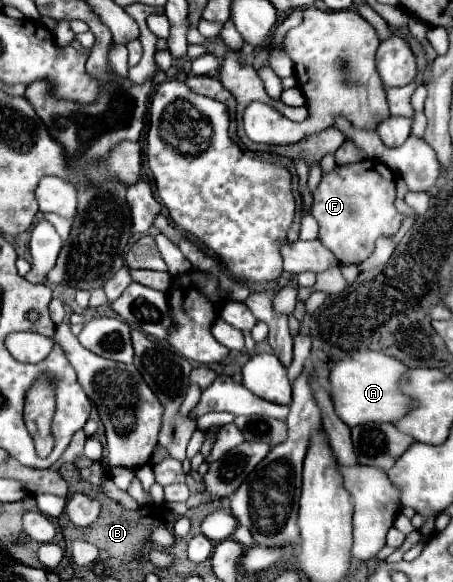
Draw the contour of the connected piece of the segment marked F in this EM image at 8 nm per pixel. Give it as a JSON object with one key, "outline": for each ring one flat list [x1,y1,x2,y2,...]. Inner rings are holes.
{"outline":[[362,160,356,164,338,166,330,174,322,176,322,182,314,192,312,216,320,224,320,242,332,254,336,254,338,262,364,262,374,252,378,238,394,236,400,230,404,214,396,210,394,202,396,178,386,164,376,160]]}

